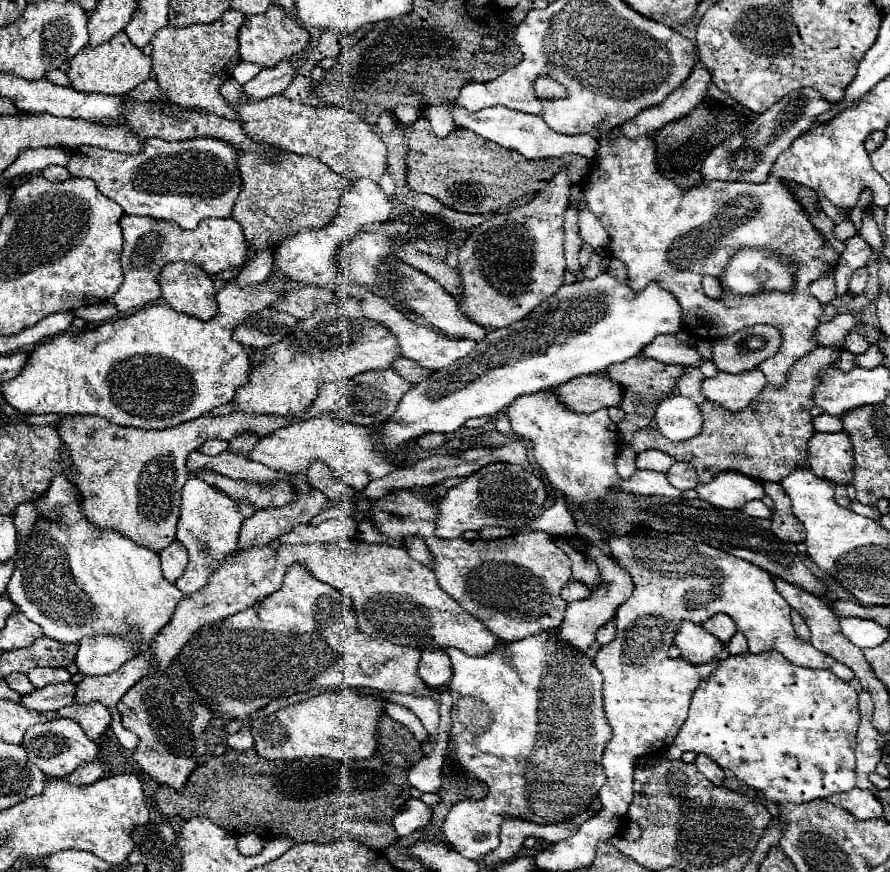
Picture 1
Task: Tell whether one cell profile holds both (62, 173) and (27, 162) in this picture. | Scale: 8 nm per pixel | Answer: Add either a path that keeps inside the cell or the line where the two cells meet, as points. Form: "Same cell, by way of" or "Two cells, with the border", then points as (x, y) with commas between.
Two cells, with the border (41, 174), (41, 172), (44, 169), (47, 169), (52, 165), (67, 167)

